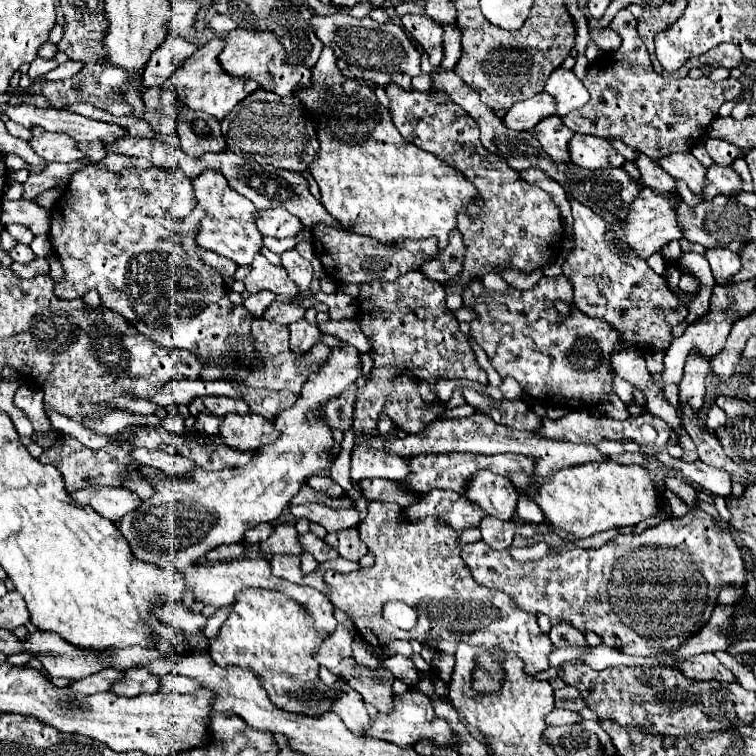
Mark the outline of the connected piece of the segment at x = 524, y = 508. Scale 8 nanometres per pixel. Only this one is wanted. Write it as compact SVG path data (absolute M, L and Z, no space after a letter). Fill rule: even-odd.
M520 500L520 522L524 522L524 524L542 524L542 512L530 500L526 500L526 502Z

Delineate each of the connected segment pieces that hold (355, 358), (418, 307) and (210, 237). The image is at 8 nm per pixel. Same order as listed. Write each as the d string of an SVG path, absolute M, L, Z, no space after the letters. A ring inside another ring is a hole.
M342 340L338 346L330 346L328 358L320 364L320 370L312 374L312 378L308 378L296 404L276 416L276 422L288 422L288 430L284 430L280 438L272 444L272 452L266 452L266 460L272 462L272 466L260 466L260 458L256 466L258 470L272 476L240 476L240 468L220 472L196 468L194 480L190 482L174 478L158 482L154 496L142 502L138 510L126 514L118 522L118 530L128 540L132 554L138 560L152 562L160 568L180 568L186 574L186 588L194 588L196 600L202 600L204 604L216 608L232 604L234 596L242 588L266 588L288 594L292 600L296 600L308 610L316 630L324 632L326 636L332 636L336 632L338 622L334 618L334 606L330 604L330 600L310 586L298 586L274 576L268 560L238 558L222 564L218 562L212 566L204 566L198 562L198 558L202 558L206 550L216 548L220 544L240 542L244 532L248 528L258 526L260 522L276 520L284 506L290 502L290 498L302 488L302 484L312 474L318 474L330 466L334 438L332 428L324 422L324 404L330 398L340 396L352 382L360 378L360 374L360 352L354 346ZM308 412L314 414L314 422L308 422ZM240 576L248 576L248 582L234 582L240 580Z
M420 270L408 272L396 282L368 282L360 286L356 322L372 342L374 366L370 380L358 390L354 406L354 430L374 432L380 414L388 414L396 426L406 434L424 430L438 414L444 412L444 404L428 406L418 396L418 384L436 384L436 378L466 378L480 384L488 384L486 372L478 366L466 336L458 328L458 320L446 308L444 286L426 278Z
M206 170L200 176L196 176L194 190L198 206L206 210L206 218L200 222L200 236L196 240L198 246L232 260L238 268L252 264L254 256L264 246L262 234L260 230L256 230L258 210L254 208L254 204L248 198L240 196L236 190L232 190L232 186L226 182L220 170Z

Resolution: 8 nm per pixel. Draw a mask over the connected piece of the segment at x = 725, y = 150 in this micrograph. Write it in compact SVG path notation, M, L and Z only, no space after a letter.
M708 138L706 140L706 150L712 156L712 160L720 166L730 166L738 156L740 156L740 148L734 146L728 140L720 140L720 138Z

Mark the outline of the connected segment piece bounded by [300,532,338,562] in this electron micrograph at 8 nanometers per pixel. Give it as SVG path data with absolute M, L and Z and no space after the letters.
M312 532L300 536L300 542L302 542L304 550L306 550L308 554L312 554L318 562L326 562L326 560L334 560L334 558L338 558L336 550L334 550L332 546L328 546L324 540L316 538Z

